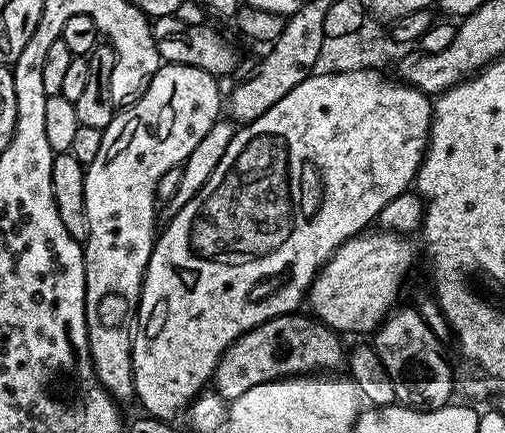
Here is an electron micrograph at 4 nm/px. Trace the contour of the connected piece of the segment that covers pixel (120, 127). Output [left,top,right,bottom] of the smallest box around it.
[83,63,222,399]

